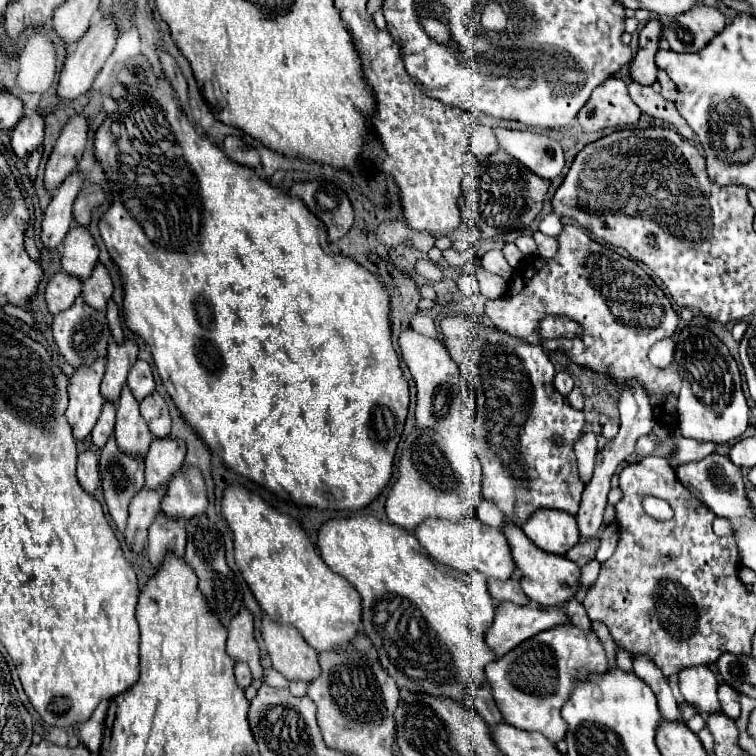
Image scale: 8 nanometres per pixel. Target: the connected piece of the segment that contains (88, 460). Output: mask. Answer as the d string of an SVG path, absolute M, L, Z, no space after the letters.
M95 452L79 454L77 480L83 486L83 490L87 490L89 494L93 494L95 488L99 486L99 460L97 460Z

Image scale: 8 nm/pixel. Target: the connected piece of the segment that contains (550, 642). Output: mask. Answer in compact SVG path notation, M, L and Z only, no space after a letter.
M563 624L527 638L503 658L489 662L485 676L507 724L527 732L541 732L547 740L559 742L567 732L567 724L559 712L569 698L573 680L605 670L607 654L597 634L593 630L581 630L575 624Z

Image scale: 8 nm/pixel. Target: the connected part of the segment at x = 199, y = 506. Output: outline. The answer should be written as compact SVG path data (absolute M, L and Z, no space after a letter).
M197 468L177 472L167 486L167 496L161 508L169 518L191 520L203 516L207 510L207 496L201 472Z

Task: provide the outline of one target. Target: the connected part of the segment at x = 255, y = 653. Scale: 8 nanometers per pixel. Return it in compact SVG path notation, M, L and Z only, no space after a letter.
M241 610L231 620L225 650L235 662L245 662L251 668L253 678L261 680L263 668L259 664L259 648L253 638L253 616L247 610Z

